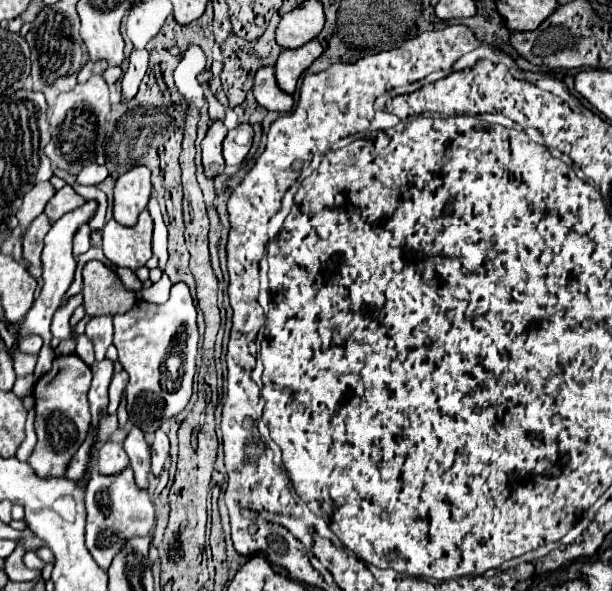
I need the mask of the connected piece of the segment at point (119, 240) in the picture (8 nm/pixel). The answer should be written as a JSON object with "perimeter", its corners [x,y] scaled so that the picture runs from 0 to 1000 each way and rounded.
{"perimeter":[[[234,355],[227,376],[214,386],[178,372],[168,382],[168,426],[188,450],[224,457],[227,450],[237,450],[237,443],[250,433],[247,396],[250,372],[243,355]]]}

